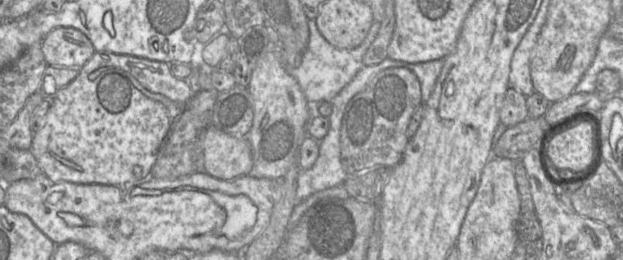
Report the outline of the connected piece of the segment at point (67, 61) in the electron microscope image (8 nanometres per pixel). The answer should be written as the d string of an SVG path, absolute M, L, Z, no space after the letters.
M59 27L42 40L42 52L49 66L81 69L96 51L81 31Z

